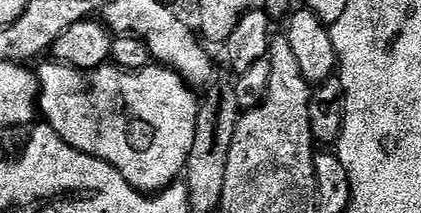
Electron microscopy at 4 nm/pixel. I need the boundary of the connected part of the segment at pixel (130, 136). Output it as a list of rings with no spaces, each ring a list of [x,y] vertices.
[[[48,61],[37,71],[38,110],[42,118],[43,115],[47,118],[44,119],[46,126],[54,129],[73,149],[113,165],[117,173],[121,173],[121,177],[125,177],[125,181],[136,191],[158,193],[184,174],[189,149],[193,149],[197,99],[191,96],[194,95],[192,88],[182,81],[176,81],[175,72],[162,65],[150,65],[144,71],[135,72],[111,66],[104,65],[87,74],[79,72],[76,67]]]

